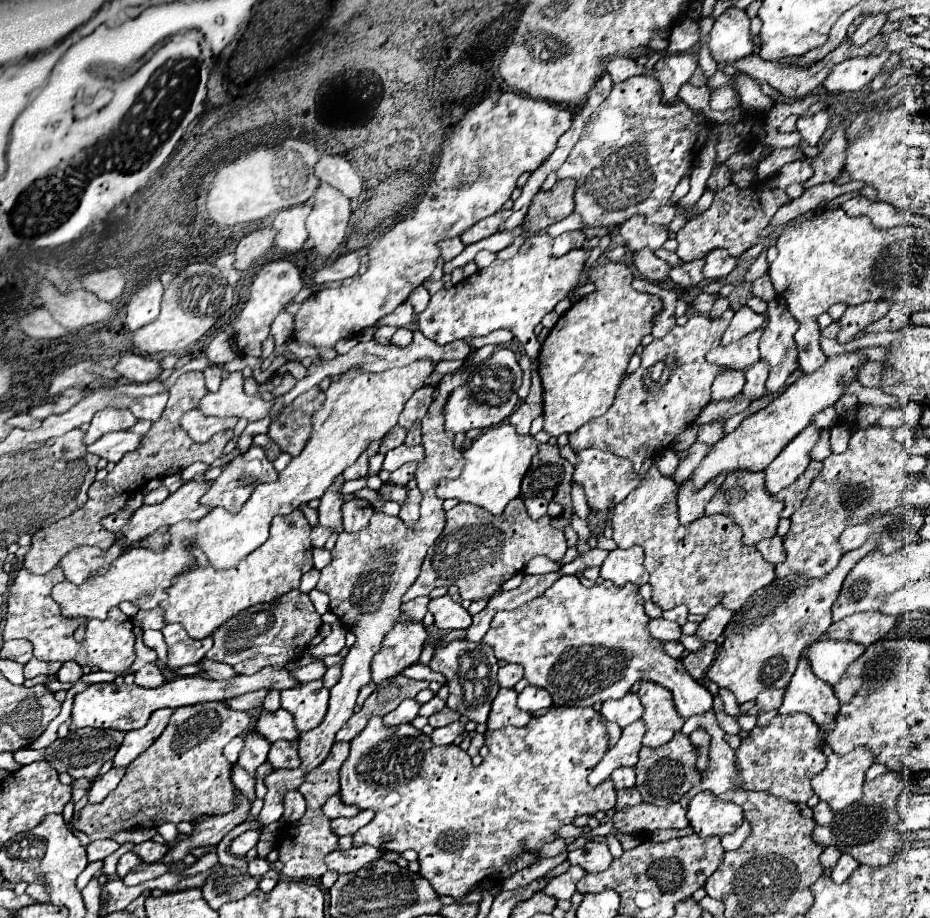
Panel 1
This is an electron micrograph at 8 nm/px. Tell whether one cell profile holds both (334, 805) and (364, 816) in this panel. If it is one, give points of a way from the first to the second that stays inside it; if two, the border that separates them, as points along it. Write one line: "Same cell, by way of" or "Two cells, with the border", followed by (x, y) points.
Two cells, with the border (331, 820), (340, 817), (353, 818), (353, 816), (357, 816), (357, 814), (359, 814), (360, 810)

